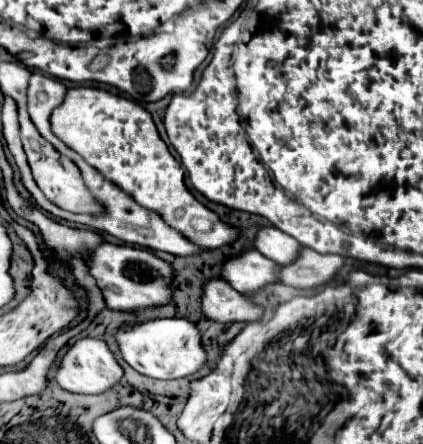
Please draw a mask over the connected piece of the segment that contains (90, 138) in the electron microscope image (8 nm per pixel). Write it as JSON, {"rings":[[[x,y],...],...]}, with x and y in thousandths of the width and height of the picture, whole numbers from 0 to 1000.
{"rings":[[[170,196],[147,236],[123,250],[123,295],[175,340],[184,340],[251,403],[307,435],[322,457],[374,475],[383,493],[440,529],[449,543],[511,561],[544,552],[567,534],[567,520],[525,498],[506,475],[478,462],[435,417],[430,367],[402,345],[378,313],[359,259],[312,223],[270,214],[232,196]]]}

